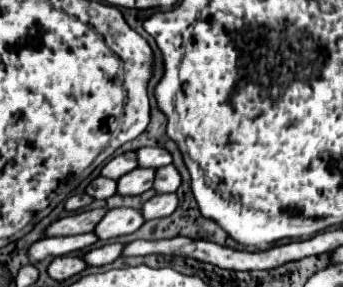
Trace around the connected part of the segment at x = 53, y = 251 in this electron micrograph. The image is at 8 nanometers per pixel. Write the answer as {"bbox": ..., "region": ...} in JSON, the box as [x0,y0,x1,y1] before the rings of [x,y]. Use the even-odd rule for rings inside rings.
{"bbox":[27,233,97,261],"region":[[[83,233],[75,237],[45,237],[31,245],[31,251],[27,251],[27,257],[31,261],[43,261],[45,257],[63,257],[73,251],[91,247],[95,241],[97,237],[93,233]]]}

